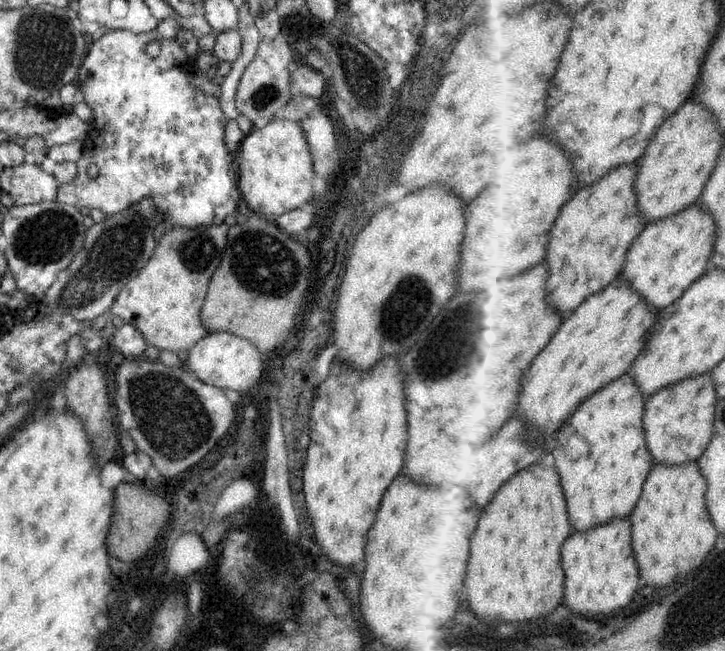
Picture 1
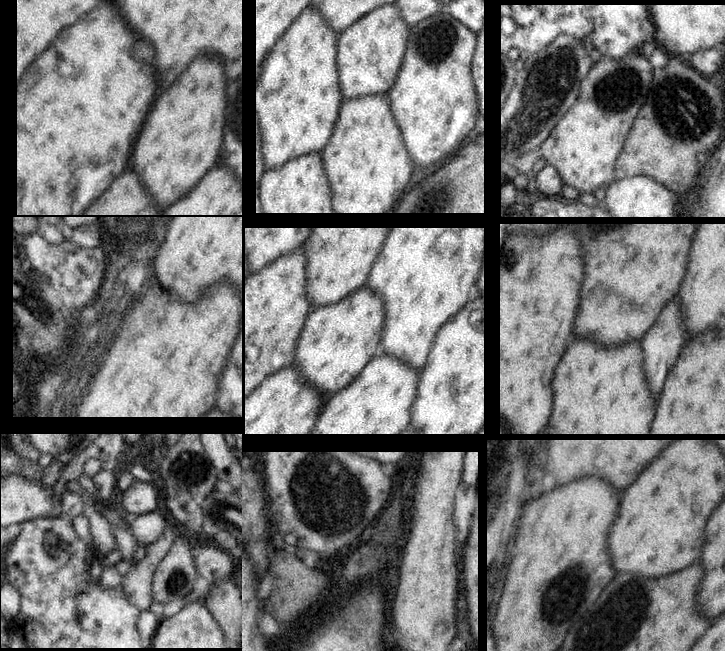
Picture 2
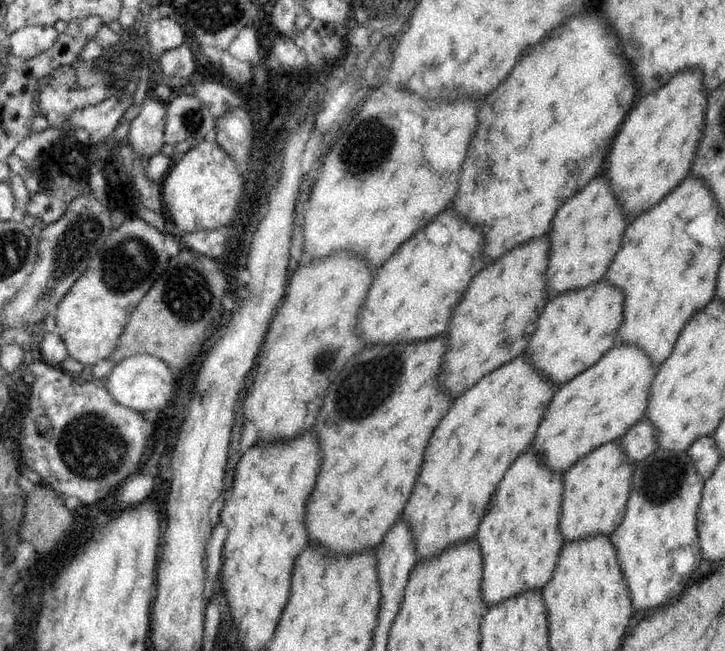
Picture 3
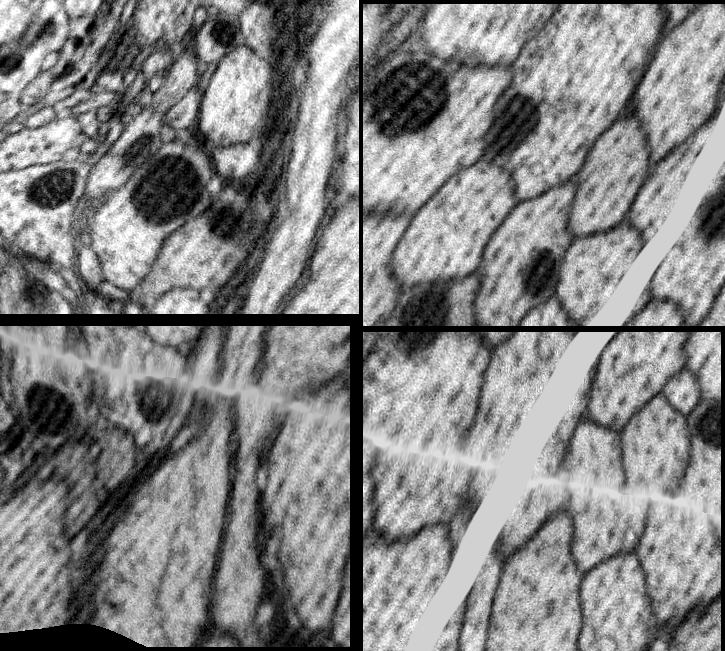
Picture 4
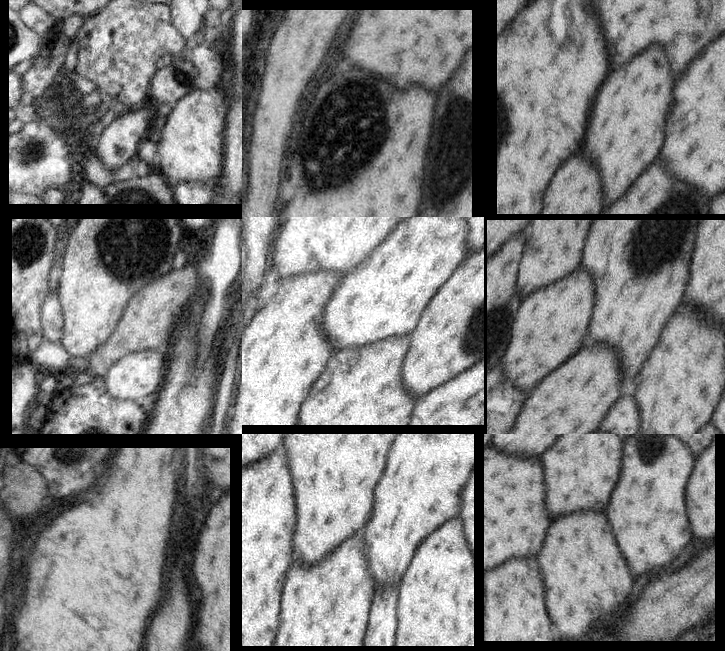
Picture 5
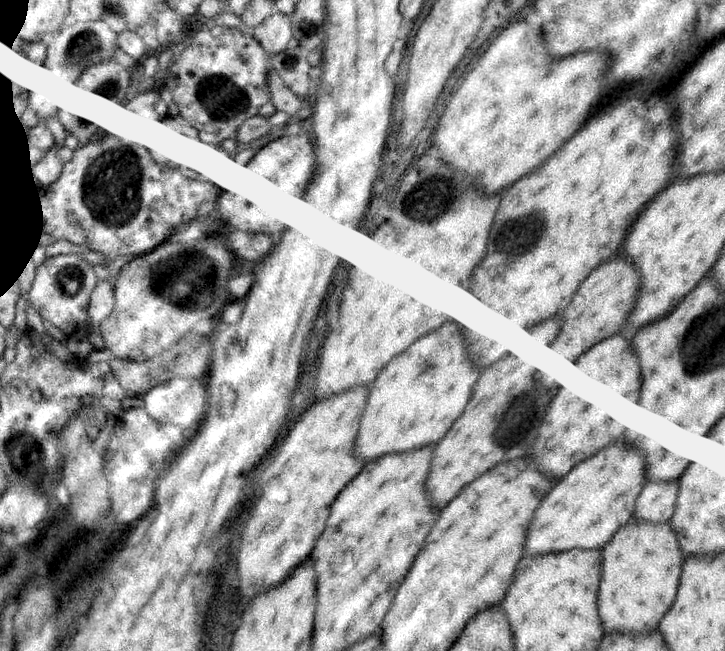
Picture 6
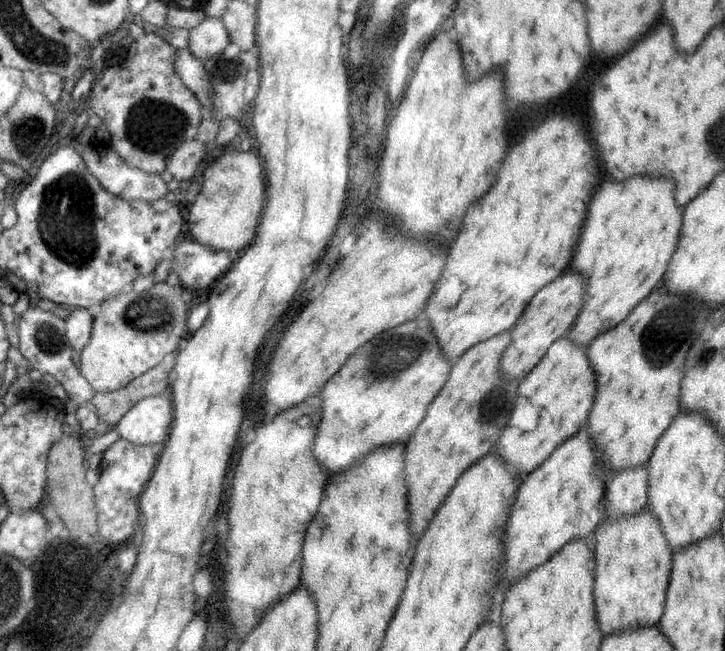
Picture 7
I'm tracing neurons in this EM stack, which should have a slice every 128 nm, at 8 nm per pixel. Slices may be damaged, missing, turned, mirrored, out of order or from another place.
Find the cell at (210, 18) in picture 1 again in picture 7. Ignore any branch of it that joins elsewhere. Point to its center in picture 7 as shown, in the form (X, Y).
(207, 40)

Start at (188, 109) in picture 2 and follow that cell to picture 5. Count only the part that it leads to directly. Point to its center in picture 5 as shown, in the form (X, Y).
(625, 131)

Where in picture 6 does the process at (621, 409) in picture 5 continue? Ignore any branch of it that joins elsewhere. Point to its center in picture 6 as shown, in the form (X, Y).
(655, 505)

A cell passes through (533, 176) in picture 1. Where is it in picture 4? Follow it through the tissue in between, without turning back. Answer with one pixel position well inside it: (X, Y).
(447, 235)

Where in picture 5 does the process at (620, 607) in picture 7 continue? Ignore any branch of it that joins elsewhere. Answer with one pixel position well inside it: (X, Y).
(582, 465)

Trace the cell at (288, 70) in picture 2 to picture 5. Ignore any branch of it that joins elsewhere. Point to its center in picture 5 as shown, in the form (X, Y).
(504, 518)

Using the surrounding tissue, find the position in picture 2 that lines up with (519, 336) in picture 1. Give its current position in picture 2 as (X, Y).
(691, 620)

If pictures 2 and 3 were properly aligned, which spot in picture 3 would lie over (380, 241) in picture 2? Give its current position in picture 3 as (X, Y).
(637, 220)

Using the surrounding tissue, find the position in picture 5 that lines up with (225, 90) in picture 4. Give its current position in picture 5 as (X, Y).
(189, 134)

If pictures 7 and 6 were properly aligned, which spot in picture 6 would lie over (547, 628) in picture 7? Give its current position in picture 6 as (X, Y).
(545, 630)

